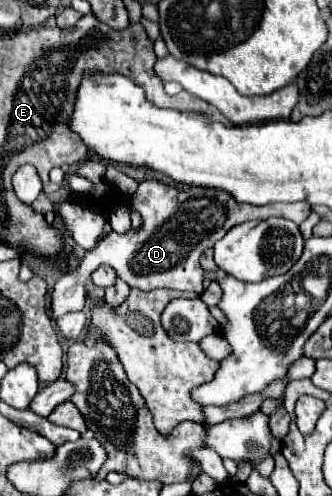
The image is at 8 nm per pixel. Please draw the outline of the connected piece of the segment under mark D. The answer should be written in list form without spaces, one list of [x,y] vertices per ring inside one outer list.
[[[145,180],[139,184],[132,195],[130,205],[143,216],[143,226],[139,230],[131,230],[129,234],[109,232],[105,238],[97,242],[97,248],[85,252],[79,268],[71,274],[65,274],[57,280],[51,292],[51,310],[55,318],[71,310],[83,310],[85,306],[85,284],[89,276],[101,264],[111,264],[121,280],[125,280],[131,288],[155,290],[155,288],[173,288],[173,290],[203,290],[203,270],[199,266],[199,256],[205,248],[211,248],[217,240],[225,236],[225,232],[247,220],[263,220],[271,216],[283,216],[301,224],[311,212],[309,204],[267,204],[267,206],[251,206],[239,204],[233,196],[221,190],[211,188],[187,188],[177,190],[163,182]]]

